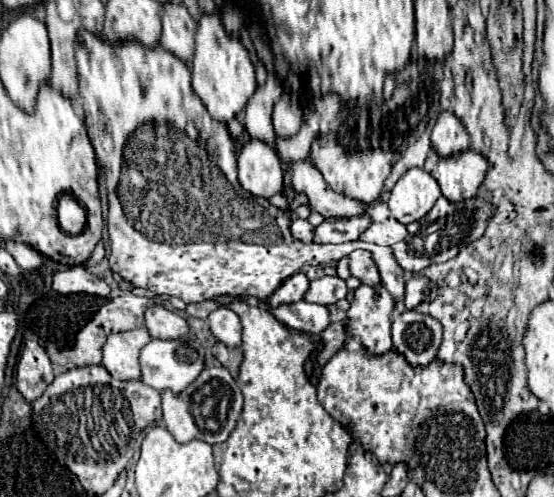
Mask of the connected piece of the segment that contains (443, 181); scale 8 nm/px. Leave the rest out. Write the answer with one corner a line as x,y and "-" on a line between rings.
465,149
441,159
431,175
437,179
441,193
449,201
461,201
467,197
475,197
489,169
491,161
483,153

